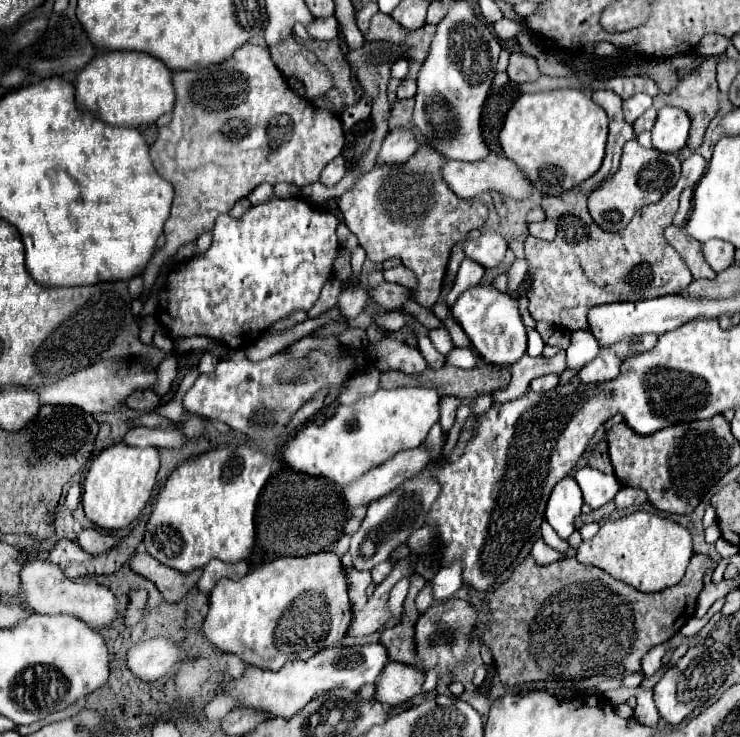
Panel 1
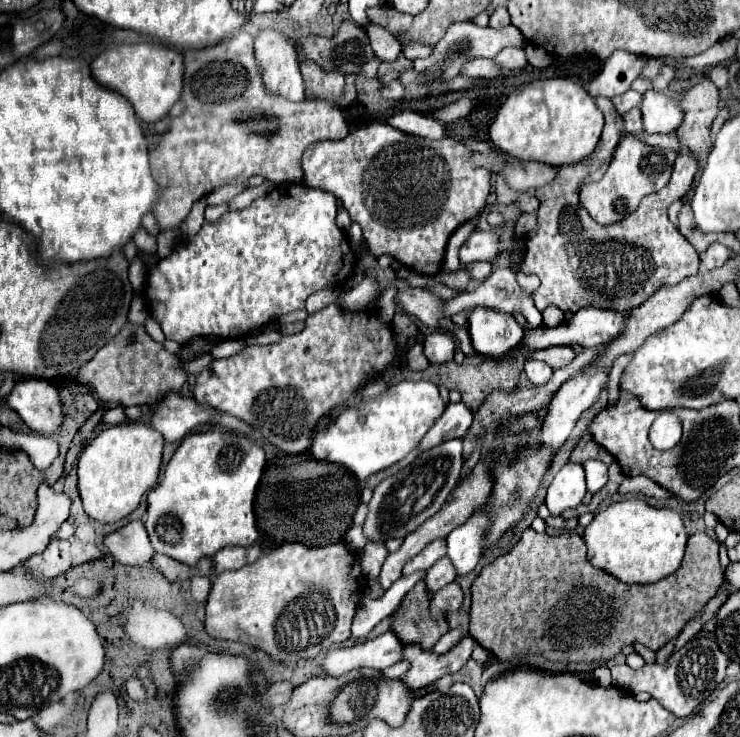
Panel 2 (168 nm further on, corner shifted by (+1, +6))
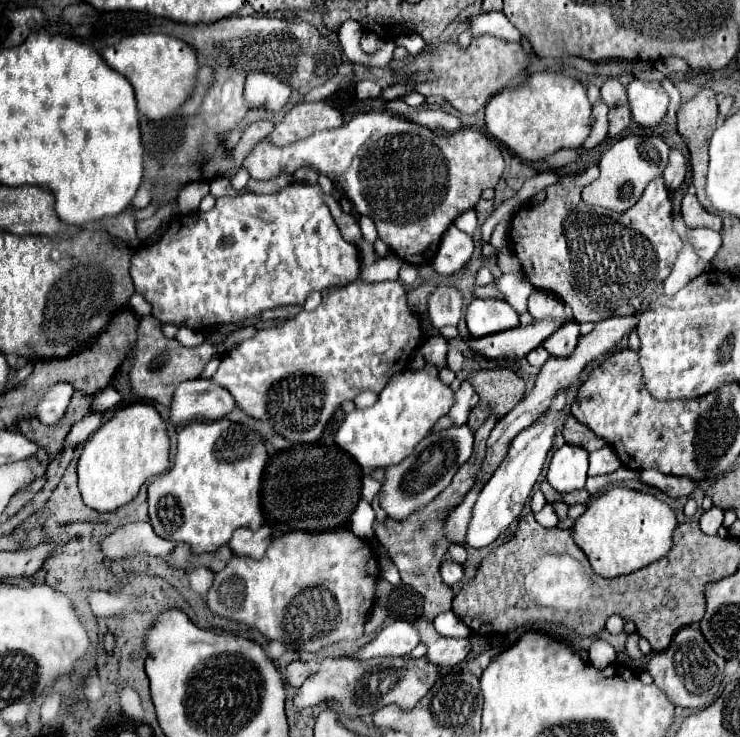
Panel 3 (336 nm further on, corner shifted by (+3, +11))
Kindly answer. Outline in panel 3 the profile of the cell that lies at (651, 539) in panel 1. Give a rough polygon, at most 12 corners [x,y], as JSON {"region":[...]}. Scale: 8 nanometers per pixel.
{"region":[[615,487],[571,527],[595,573],[619,577],[665,557],[675,513]]}

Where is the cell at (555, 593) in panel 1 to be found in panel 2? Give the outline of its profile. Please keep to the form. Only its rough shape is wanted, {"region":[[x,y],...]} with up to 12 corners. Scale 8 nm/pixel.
{"region":[[527,528],[471,586],[501,662],[659,650],[717,594],[719,544],[631,586]]}

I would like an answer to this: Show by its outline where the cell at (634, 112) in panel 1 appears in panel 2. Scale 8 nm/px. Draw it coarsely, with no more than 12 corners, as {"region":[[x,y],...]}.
{"region":[[627,90],[613,98],[619,114],[641,104],[641,92]]}

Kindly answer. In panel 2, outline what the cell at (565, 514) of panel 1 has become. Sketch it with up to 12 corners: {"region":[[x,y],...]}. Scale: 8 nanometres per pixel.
{"region":[[567,462],[547,490],[551,516],[577,508],[585,496],[581,464]]}

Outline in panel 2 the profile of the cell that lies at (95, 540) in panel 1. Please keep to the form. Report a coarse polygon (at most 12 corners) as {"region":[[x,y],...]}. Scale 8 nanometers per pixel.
{"region":[[143,522],[107,534],[103,546],[127,566],[155,554]]}

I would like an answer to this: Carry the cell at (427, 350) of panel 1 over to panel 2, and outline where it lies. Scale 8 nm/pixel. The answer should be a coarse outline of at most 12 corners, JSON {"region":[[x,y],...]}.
{"region":[[435,330],[423,348],[431,364],[453,360],[451,334]]}

